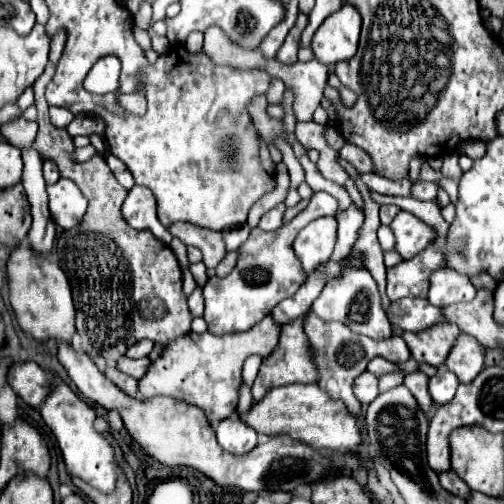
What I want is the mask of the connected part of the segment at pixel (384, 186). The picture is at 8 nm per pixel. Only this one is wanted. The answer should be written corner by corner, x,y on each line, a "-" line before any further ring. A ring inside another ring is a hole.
364,173
362,181
366,183
366,187
370,191
376,191
376,193
382,193
382,195
402,195
402,197
408,197
410,195
410,187
412,187
410,181
392,181
392,179
374,175
374,173

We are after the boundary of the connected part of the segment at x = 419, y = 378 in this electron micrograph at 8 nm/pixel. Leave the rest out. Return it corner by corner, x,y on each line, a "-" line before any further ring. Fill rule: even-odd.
420,371
408,373
406,375
406,387
412,391
412,395
416,397
418,405
422,407
422,411
428,413
432,409
432,405
434,405
432,397
428,393
428,377
424,373
420,373

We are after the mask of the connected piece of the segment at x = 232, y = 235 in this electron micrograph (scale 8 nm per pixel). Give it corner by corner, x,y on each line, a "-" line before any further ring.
242,225
242,227
238,227
238,229
230,229
230,231
222,233
222,235
224,235
224,239
226,239
228,251
234,251
234,249
238,249
238,247
248,239
250,227
248,227
248,225

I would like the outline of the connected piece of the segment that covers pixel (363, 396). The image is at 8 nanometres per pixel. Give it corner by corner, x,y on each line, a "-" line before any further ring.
370,371
358,375
354,381
354,395
364,407
370,405
378,397
378,377
372,375

